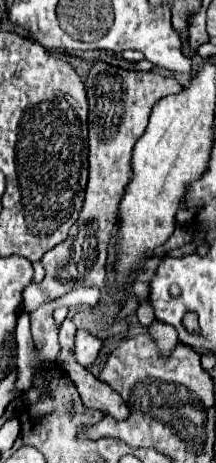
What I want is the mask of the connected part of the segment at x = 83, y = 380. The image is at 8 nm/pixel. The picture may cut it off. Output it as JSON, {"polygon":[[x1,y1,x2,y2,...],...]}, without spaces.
{"polygon":[[65,319,59,331,59,343,61,343,61,355,57,363,73,377,73,383,79,389,79,395,83,403,92,409,99,409,112,415,116,420,125,420,130,415,129,407,123,402,121,396,107,383,93,377,85,367,81,367,73,357,73,337,75,337,75,325,71,319]]}

